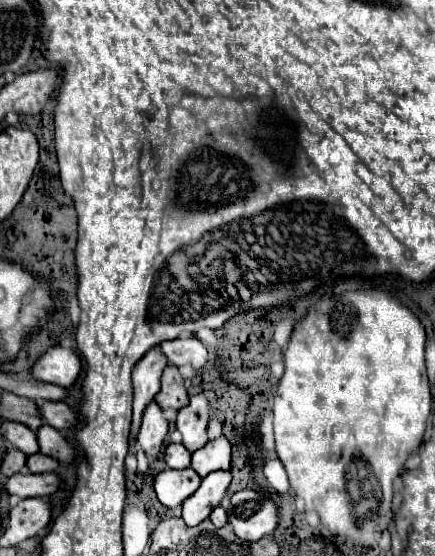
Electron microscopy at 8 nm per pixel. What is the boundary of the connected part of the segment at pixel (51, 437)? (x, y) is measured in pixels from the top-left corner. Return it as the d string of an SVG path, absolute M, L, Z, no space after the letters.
M43 425L37 431L37 439L41 445L41 453L57 459L59 463L73 463L77 453L71 447L71 443L57 429L53 429L51 425Z

